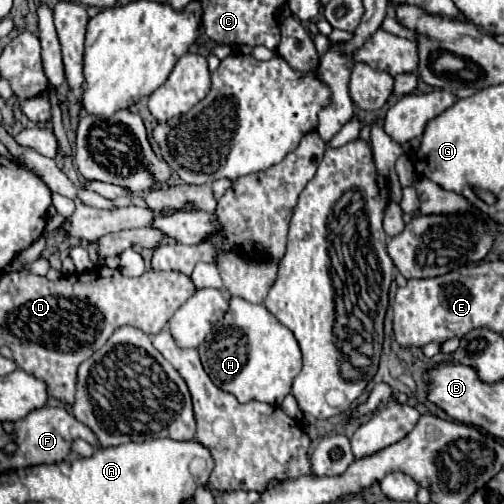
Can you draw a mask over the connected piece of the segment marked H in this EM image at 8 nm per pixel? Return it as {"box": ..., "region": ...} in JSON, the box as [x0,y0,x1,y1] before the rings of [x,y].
{"box":[198,297,302,405],"region":[[[230,297],[228,313],[216,323],[212,335],[198,347],[202,365],[218,389],[232,393],[240,403],[262,401],[280,405],[302,369],[302,355],[294,333],[280,325],[264,307]]]}

